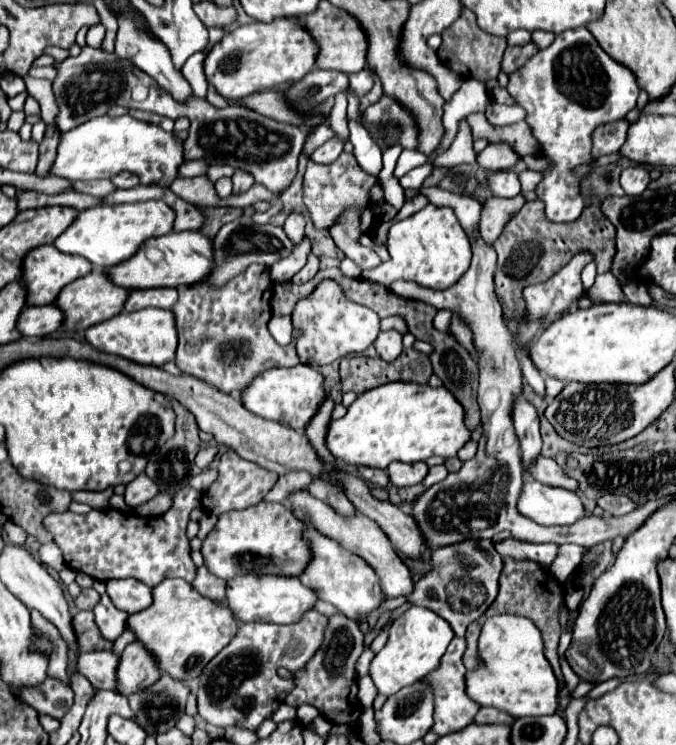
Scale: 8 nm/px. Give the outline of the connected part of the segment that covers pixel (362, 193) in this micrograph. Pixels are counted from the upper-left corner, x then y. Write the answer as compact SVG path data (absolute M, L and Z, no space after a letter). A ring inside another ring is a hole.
M342 153L330 165L318 165L314 161L308 161L308 169L304 175L304 203L312 215L314 225L318 229L328 229L328 223L332 223L336 215L340 215L340 207L344 207L344 203L360 203L360 207L368 207L368 193L374 183L376 177L362 171L352 153Z

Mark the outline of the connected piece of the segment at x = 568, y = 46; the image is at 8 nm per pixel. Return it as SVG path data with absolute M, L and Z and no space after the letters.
M578 27L558 35L548 49L538 51L524 67L514 71L506 89L516 105L526 111L524 121L540 143L540 153L550 161L548 169L542 171L542 181L536 185L536 195L546 205L546 217L550 221L578 219L586 207L584 199L580 199L580 185L588 173L580 177L574 169L594 161L594 129L624 119L636 107L640 89L632 71L608 57L586 27Z

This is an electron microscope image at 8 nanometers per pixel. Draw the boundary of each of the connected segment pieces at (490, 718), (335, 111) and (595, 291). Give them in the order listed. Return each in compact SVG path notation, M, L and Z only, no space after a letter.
M482 707L474 719L474 723L506 723L506 725L512 725L516 719L500 709L494 709L494 707Z
M340 92L335 96L335 104L330 112L330 126L342 142L349 141L350 132L346 118L347 96L345 92Z
M610 273L598 275L594 287L588 289L588 295L596 301L602 301L602 303L622 303L624 301L622 283Z

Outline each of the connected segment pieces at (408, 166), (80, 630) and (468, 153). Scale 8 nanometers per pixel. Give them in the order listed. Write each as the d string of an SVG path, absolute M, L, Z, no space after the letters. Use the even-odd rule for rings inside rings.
M404 149L398 158L395 167L395 175L397 178L402 177L408 171L423 165L427 161L427 156L417 150Z
M80 611L74 617L74 631L78 635L80 649L86 651L98 651L98 649L112 649L112 641L104 641L104 637L98 631L98 625L94 623L94 613L92 611Z
M460 121L460 131L452 143L452 147L442 153L434 165L444 165L444 167L458 167L462 163L476 163L476 153L472 149L472 135L468 131L466 121Z

